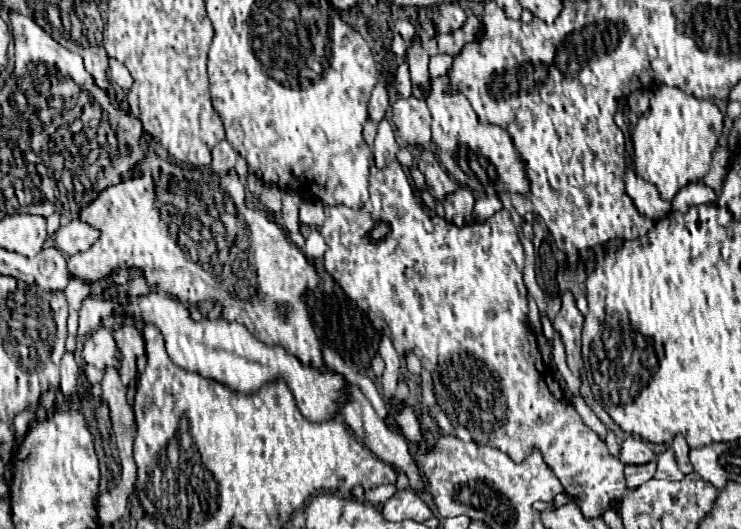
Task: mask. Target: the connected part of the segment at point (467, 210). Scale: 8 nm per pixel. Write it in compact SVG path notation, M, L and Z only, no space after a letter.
M461 186L453 194L449 194L443 202L445 219L458 227L473 223L473 202L475 200L473 200L471 190Z

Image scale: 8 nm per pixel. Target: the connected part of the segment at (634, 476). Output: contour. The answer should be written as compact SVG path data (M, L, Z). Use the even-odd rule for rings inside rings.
M655 460L647 462L647 464L631 464L631 466L625 466L625 478L627 478L627 486L629 488L637 488L641 484L645 484L647 480L653 478L655 474Z

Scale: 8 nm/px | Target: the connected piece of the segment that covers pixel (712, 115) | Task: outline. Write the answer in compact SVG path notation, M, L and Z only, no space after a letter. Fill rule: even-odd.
M657 86L651 92L651 108L639 116L639 122L633 131L634 170L637 176L657 186L663 200L673 200L673 196L687 184L701 182L709 172L711 154L717 148L717 140L723 130L723 114L711 100L695 98L683 90L671 86Z

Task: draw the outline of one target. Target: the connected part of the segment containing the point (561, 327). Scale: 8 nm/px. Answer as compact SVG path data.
M569 290L563 294L563 306L561 306L557 318L553 320L553 328L555 328L555 332L561 336L561 342L563 342L563 346L565 346L569 370L579 378L583 366L575 360L573 350L575 350L577 346L581 346L583 314L577 310L575 298L573 298L573 294L571 294Z

